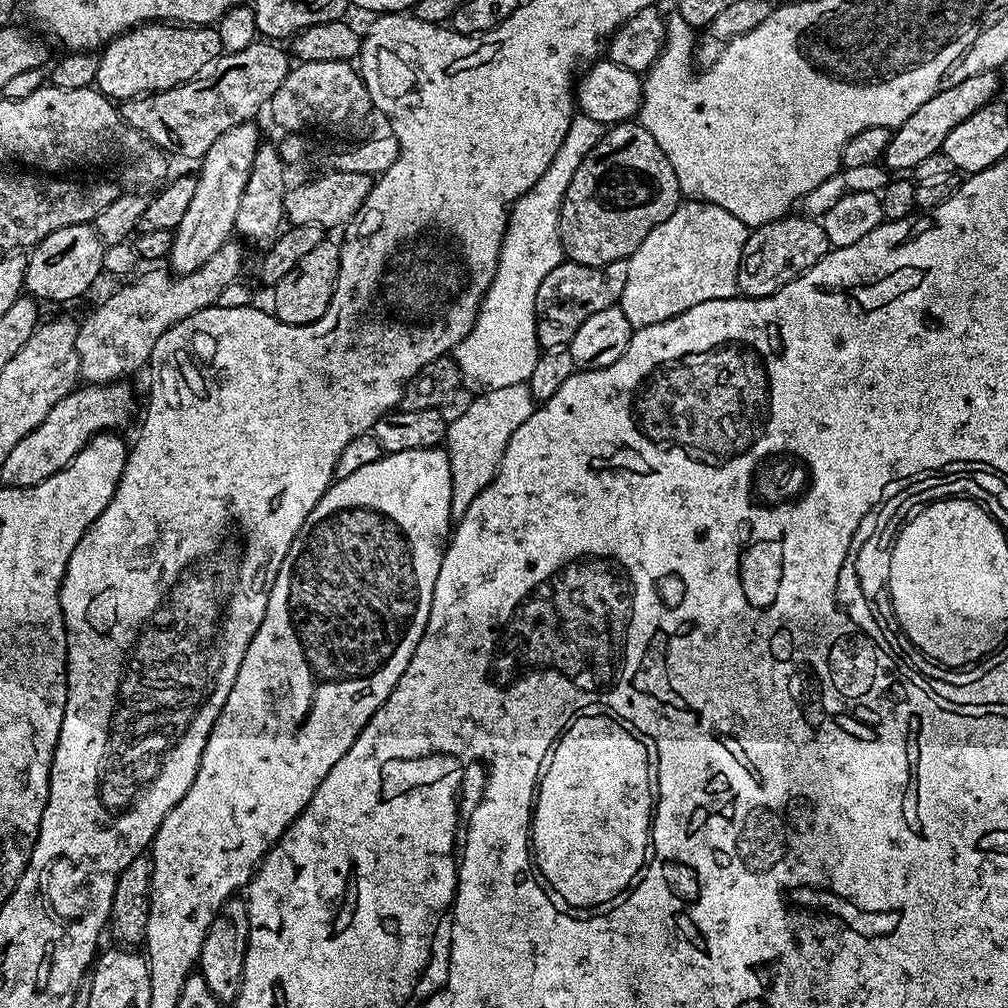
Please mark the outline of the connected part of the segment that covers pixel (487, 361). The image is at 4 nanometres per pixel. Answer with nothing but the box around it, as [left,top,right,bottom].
[454,115,606,394]

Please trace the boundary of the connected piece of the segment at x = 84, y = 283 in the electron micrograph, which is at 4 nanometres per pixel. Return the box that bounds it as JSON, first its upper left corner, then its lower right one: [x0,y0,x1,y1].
[25,224,105,302]

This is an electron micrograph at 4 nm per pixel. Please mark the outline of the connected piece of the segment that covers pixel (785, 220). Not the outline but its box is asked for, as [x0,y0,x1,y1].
[738,214,830,296]

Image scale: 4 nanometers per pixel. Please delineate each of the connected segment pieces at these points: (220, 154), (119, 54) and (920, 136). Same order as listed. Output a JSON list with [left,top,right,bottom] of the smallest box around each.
[[167,123,262,274],[94,22,225,102],[882,71,1000,174]]

